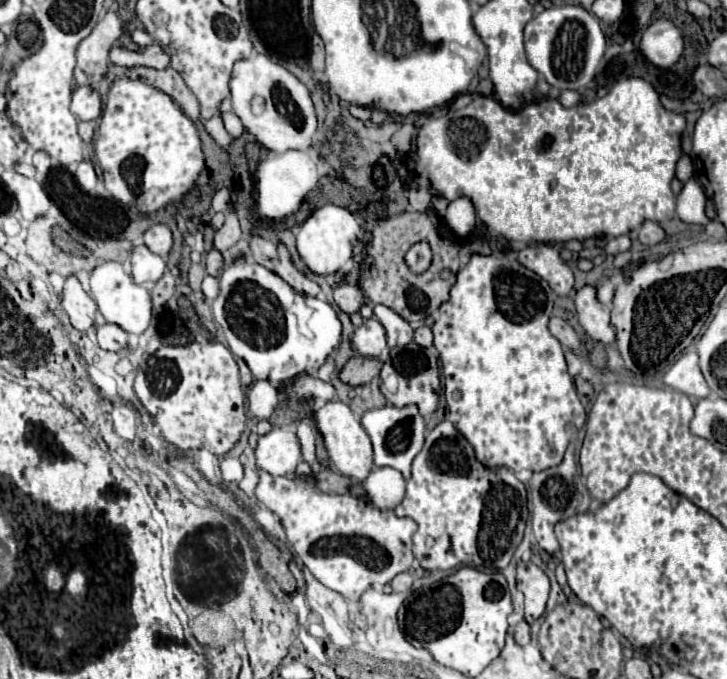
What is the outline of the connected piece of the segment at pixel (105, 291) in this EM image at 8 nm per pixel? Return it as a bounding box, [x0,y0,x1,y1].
[90,261,152,335]

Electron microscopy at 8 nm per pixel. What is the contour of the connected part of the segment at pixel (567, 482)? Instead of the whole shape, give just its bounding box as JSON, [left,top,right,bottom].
[530,445,590,555]

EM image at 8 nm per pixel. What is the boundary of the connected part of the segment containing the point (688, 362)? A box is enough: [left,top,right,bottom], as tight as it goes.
[664,349,710,399]

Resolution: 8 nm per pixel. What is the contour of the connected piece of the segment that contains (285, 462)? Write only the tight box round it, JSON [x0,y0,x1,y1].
[254,427,302,475]

